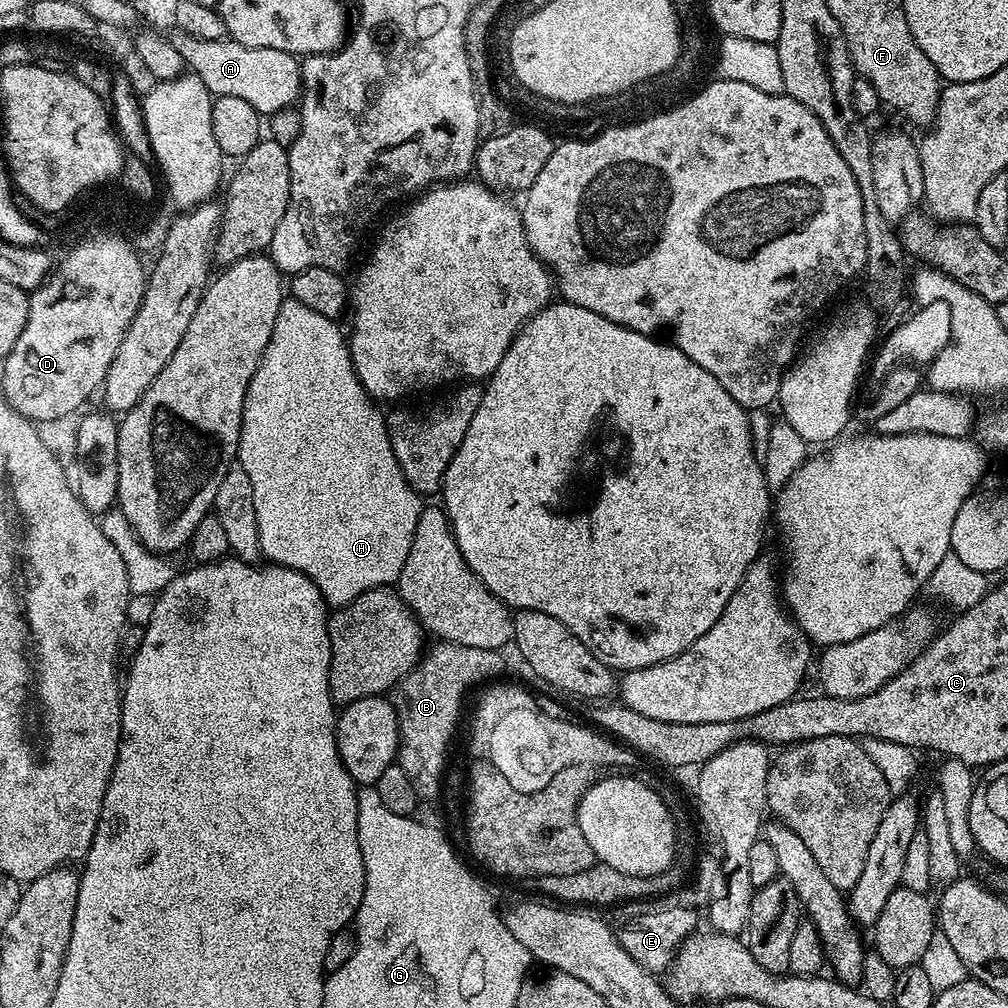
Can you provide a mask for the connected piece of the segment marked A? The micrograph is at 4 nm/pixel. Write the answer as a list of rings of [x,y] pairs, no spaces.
[[[176,34],[171,42],[178,50],[181,61],[208,87],[213,97],[229,96],[250,102],[261,114],[271,114],[283,108],[293,107],[299,101],[300,60],[291,52],[270,50],[258,46],[246,46],[231,38],[199,40],[193,36]]]

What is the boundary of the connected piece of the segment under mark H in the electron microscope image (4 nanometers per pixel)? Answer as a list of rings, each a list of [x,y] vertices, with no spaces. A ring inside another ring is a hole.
[[[288,298],[278,310],[278,322],[274,322],[274,334],[258,362],[258,370],[250,380],[246,390],[244,410],[242,412],[242,430],[240,431],[240,451],[238,462],[250,478],[250,487],[254,490],[254,514],[258,518],[258,538],[260,551],[265,561],[281,564],[283,568],[293,568],[306,574],[318,586],[325,602],[333,609],[343,608],[354,602],[366,590],[392,586],[399,581],[402,566],[410,554],[410,542],[414,542],[414,530],[422,511],[421,493],[415,492],[396,461],[392,443],[388,437],[385,413],[379,412],[377,401],[369,396],[362,386],[358,374],[352,365],[352,351],[348,349],[345,333],[340,333],[341,325],[337,321],[302,306],[302,302]]]

